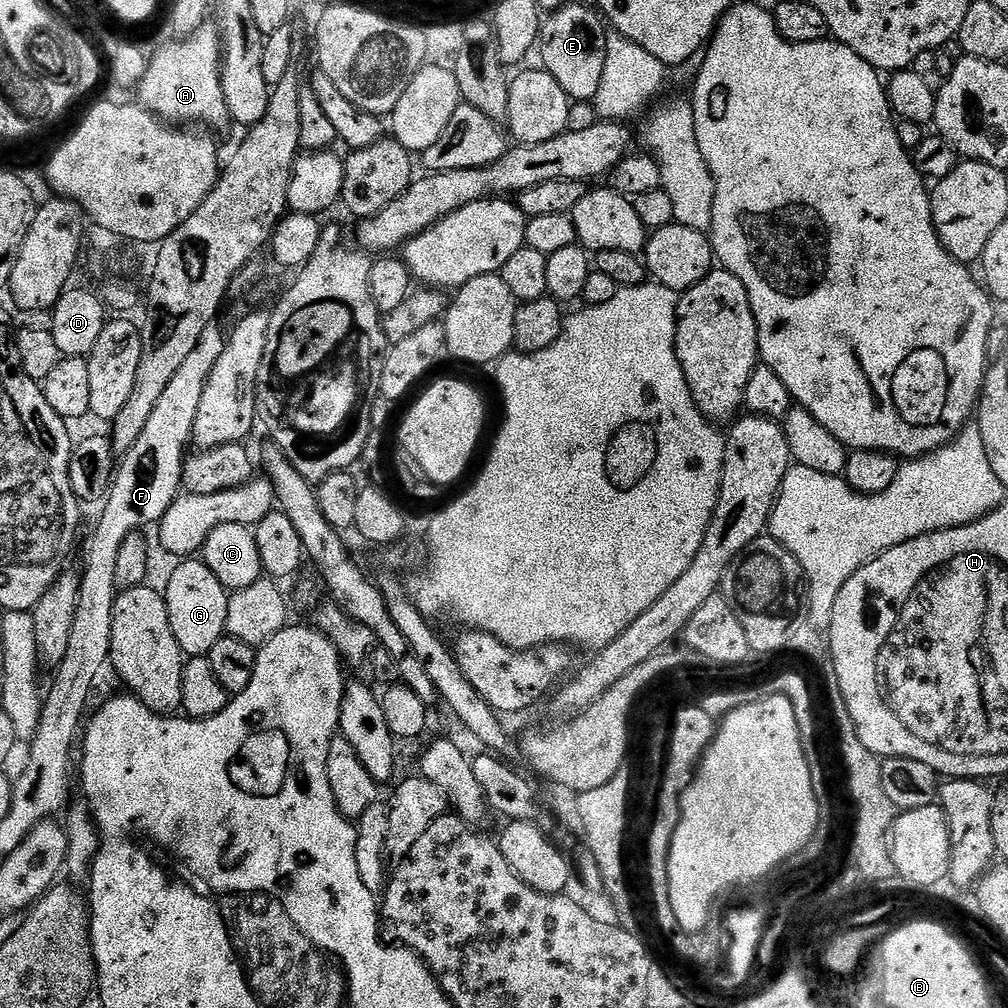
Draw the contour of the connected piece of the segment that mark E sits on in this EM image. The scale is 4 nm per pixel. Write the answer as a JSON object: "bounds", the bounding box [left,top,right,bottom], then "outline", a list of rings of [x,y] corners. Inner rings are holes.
{"bounds":[538,2,610,101],"outline":[[[572,2],[555,9],[549,16],[552,17],[543,21],[542,43],[538,48],[544,59],[543,71],[548,72],[573,101],[595,101],[608,53],[610,32],[605,17],[595,7]]]}

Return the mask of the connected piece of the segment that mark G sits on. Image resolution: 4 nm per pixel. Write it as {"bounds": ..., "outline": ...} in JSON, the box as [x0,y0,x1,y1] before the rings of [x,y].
{"bounds":[162,558,229,657],"outline":[[[188,558],[168,576],[168,585],[162,588],[162,595],[170,614],[170,630],[178,638],[178,646],[185,657],[207,656],[208,652],[226,634],[226,610],[229,589],[204,564],[203,559]]]}

